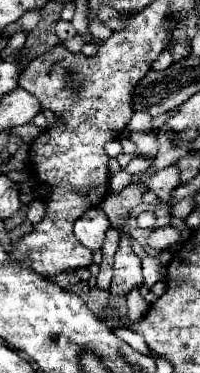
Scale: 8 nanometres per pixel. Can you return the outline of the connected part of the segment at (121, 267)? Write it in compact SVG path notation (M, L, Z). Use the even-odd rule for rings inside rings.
M123 233L119 241L119 249L115 253L113 263L113 283L111 283L111 297L125 297L131 289L143 285L141 273L141 259L131 251L129 233Z

